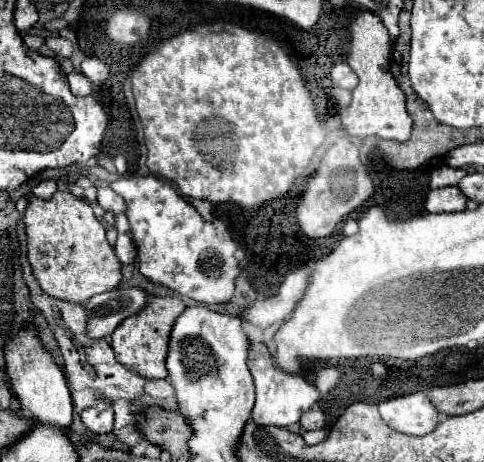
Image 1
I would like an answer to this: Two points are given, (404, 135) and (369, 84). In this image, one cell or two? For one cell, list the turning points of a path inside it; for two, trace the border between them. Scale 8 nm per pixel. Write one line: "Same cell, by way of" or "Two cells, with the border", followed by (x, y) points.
Same cell, by way of (391, 107)

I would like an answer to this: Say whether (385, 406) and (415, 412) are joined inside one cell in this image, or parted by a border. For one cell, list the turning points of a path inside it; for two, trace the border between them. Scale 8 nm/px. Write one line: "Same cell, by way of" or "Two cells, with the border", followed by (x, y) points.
Same cell, by way of (401, 408)

